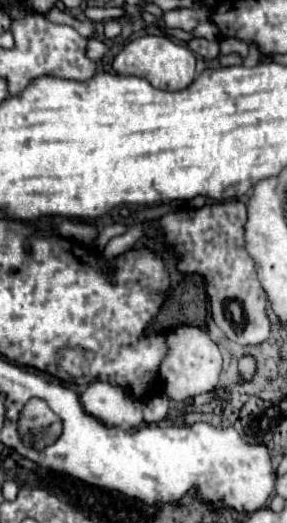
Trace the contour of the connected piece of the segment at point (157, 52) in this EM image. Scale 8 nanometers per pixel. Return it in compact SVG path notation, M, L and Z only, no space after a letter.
M143 35L125 45L125 49L115 57L113 69L119 75L143 77L157 89L181 91L195 79L195 55L189 53L185 45L169 41L165 35Z

